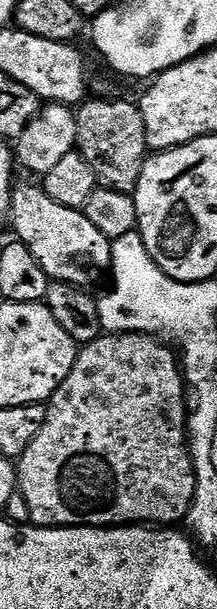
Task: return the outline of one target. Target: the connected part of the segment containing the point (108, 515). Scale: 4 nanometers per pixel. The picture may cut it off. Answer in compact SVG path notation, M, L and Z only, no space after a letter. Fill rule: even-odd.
M124 332L103 334L79 351L68 378L64 378L64 382L48 401L46 421L40 434L36 434L32 446L24 450L24 454L16 464L18 492L20 500L26 503L26 512L30 515L28 520L31 525L40 528L174 526L177 525L177 520L182 520L185 516L187 519L191 515L193 491L198 487L198 480L194 476L194 461L188 451L188 388L184 383L179 357L169 350L171 351L161 339L136 332Z

